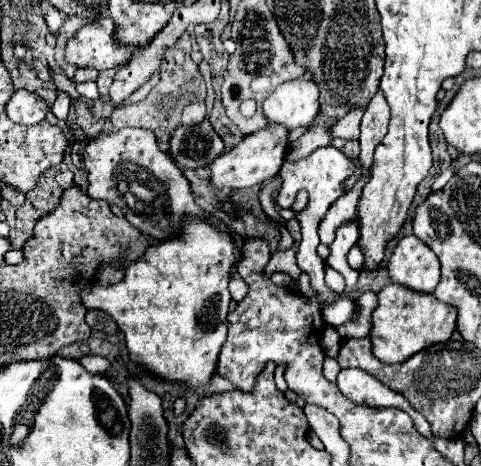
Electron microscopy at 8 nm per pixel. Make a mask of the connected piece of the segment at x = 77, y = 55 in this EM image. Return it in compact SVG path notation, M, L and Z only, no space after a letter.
M99 18L95 22L89 22L77 30L77 34L67 42L65 48L65 62L73 64L75 68L95 68L95 70L105 70L105 68L115 68L125 64L131 58L131 48L121 46L115 48L113 44L113 20L111 18Z

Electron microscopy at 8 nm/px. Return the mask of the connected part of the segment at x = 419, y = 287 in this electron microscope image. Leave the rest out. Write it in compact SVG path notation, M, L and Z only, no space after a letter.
M405 236L397 242L389 264L393 282L415 292L433 292L439 284L439 260L417 236Z

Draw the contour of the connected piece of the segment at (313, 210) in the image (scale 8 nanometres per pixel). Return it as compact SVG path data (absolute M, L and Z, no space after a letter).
M325 146L325 148L317 148L313 154L309 154L307 158L301 158L301 160L295 160L295 162L289 162L285 160L283 168L281 168L281 178L283 178L283 184L281 184L281 190L275 198L277 206L279 208L291 208L293 202L295 202L295 196L299 190L307 190L309 192L309 204L305 210L301 210L297 214L297 220L301 222L301 244L297 248L297 266L309 274L311 278L311 288L313 288L313 296L311 300L317 300L319 308L323 310L327 304L333 304L339 296L335 292L331 292L331 288L323 282L323 274L325 274L325 266L323 266L323 260L317 256L317 246L319 246L319 234L317 234L317 226L321 222L321 218L325 216L325 212L329 210L329 206L339 200L347 190L345 190L345 180L349 176L353 176L357 170L361 170L361 162L355 160L355 158L349 158L347 154L343 154L341 150L335 150L333 146Z

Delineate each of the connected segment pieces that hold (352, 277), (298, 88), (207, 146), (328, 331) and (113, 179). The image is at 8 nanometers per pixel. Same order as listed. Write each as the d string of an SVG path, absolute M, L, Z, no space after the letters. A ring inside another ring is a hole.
M349 220L341 228L337 228L335 242L329 246L331 256L327 258L327 264L343 274L343 278L347 282L347 290L353 290L353 286L357 284L357 278L359 278L359 272L353 270L345 260L347 252L357 244L357 240L359 240L359 220Z
M311 78L287 80L265 100L263 112L269 122L283 124L289 130L309 126L319 112L319 88Z
M209 118L195 126L179 126L171 134L169 154L181 168L203 168L221 156L225 144L213 130Z
M325 328L325 330L323 330L323 336L321 336L321 346L323 346L325 356L337 358L341 338L343 338L343 336L341 336L341 334L339 334L335 328Z
M125 128L119 132L101 132L101 136L91 140L85 148L83 162L89 172L87 194L91 198L117 204L125 218L153 242L175 236L183 222L183 214L209 216L195 204L189 190L189 180L177 164L159 150L155 134L149 130ZM119 184L127 184L127 188L123 190Z

